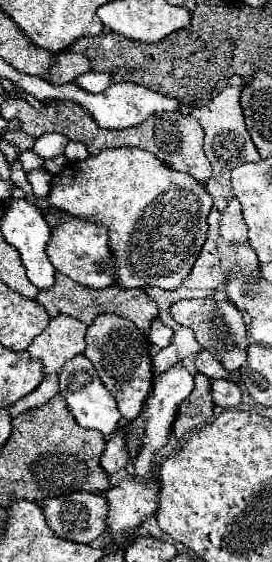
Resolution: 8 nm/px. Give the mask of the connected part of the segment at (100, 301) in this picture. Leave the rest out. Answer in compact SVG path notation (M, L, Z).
M56 273L56 283L52 285L52 289L40 291L36 301L46 307L50 317L56 317L60 313L62 315L72 315L72 317L80 319L86 325L90 325L102 313L114 313L114 315L120 315L124 319L134 321L138 325L138 329L144 331L146 335L150 333L152 321L160 315L158 305L146 295L144 289L120 289L118 285L110 285L106 289L90 289L90 287L76 285L70 277L62 275L62 273Z

